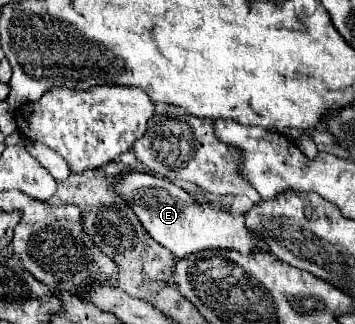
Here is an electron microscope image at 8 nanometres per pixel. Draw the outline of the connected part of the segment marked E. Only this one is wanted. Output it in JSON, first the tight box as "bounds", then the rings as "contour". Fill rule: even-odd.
{"bounds":[116,173,264,259],"contour":[[[122,173],[120,181],[116,183],[116,191],[128,199],[150,237],[154,237],[180,259],[206,249],[232,249],[244,255],[264,251],[262,239],[246,227],[244,213],[236,217],[226,209],[214,209],[210,203],[198,203],[188,191],[180,189],[168,179],[160,179],[148,173]]]}

